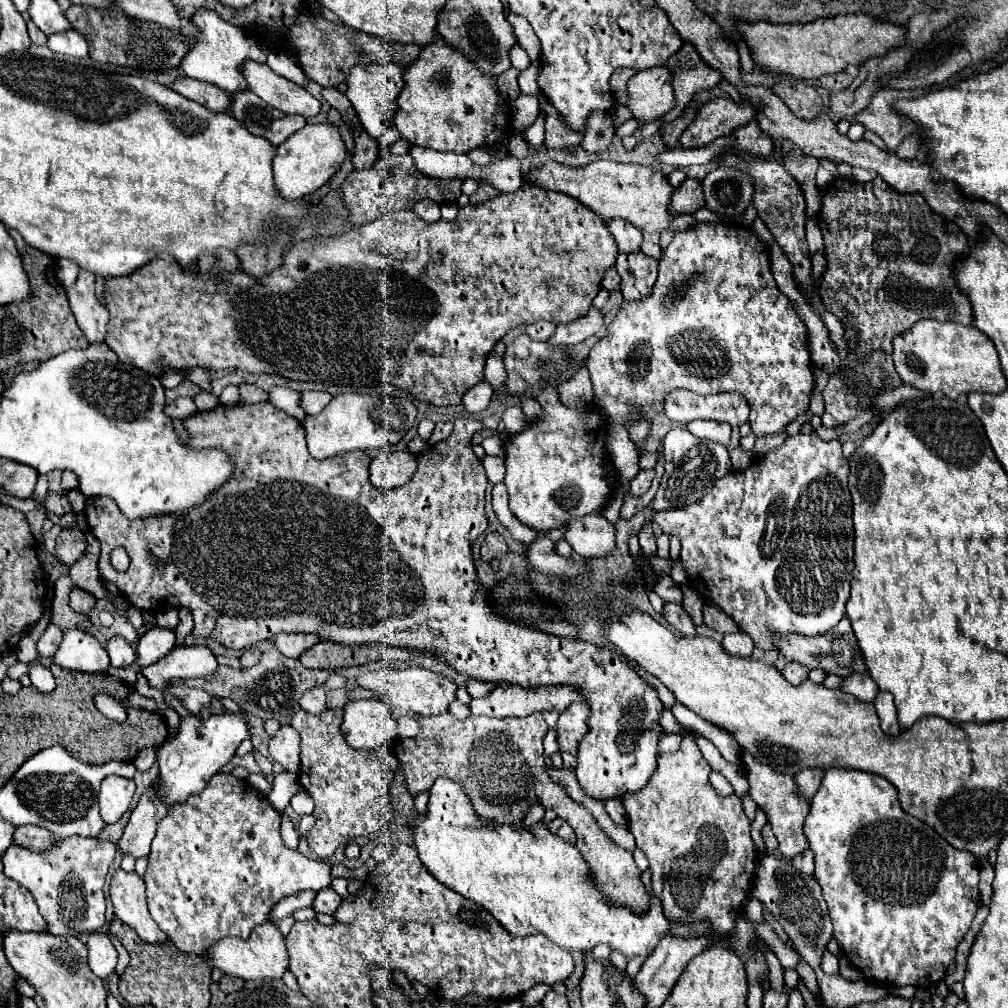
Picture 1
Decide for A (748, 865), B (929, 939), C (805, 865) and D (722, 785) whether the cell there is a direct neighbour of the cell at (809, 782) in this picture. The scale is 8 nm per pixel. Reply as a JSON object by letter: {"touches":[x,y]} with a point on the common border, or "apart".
{"A":"apart","B":{"touches":[819,786]},"C":"apart","D":"apart"}

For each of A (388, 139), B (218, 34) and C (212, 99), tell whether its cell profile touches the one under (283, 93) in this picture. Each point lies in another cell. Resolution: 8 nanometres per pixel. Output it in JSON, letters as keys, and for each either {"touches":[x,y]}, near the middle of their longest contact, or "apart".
{"A":"apart","B":{"touches":[242,70]},"C":"apart"}

